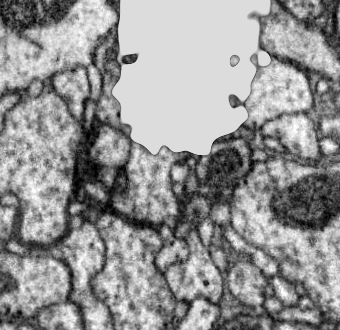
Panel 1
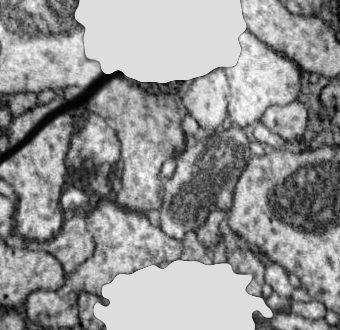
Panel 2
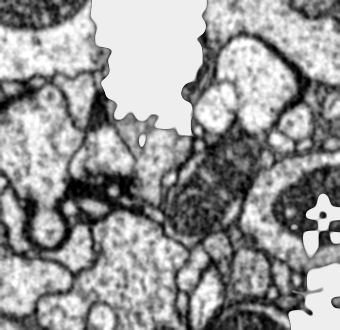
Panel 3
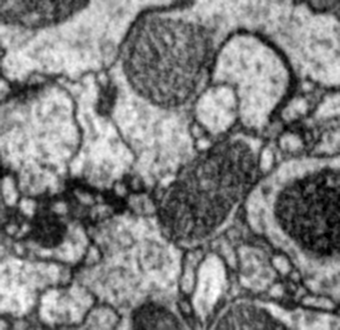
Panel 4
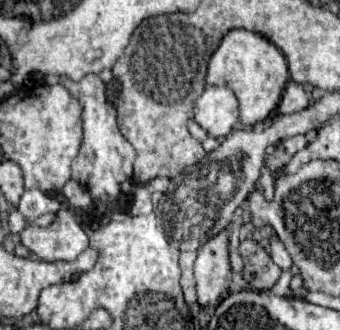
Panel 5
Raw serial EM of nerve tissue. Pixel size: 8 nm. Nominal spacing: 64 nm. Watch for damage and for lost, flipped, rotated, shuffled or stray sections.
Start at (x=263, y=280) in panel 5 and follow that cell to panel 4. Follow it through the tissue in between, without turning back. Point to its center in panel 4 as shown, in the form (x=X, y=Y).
(x=255, y=273)

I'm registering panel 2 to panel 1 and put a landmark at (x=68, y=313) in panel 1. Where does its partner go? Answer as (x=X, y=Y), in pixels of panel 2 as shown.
(x=59, y=304)

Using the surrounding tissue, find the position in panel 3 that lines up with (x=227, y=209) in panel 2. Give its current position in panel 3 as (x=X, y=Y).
(x=233, y=215)

